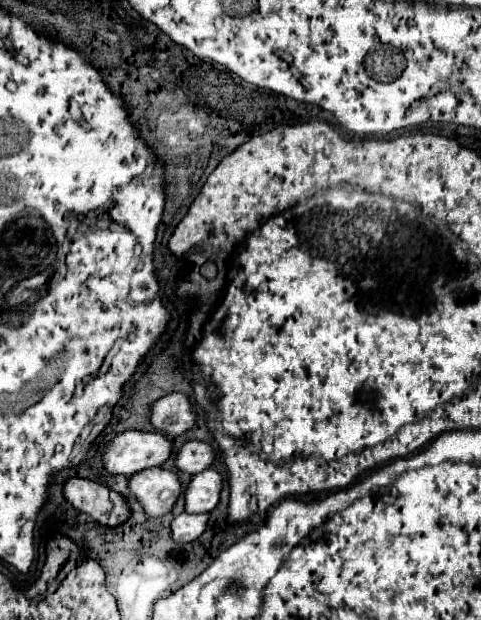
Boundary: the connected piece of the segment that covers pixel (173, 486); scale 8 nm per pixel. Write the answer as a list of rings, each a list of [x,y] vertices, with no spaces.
[[[161,467],[135,473],[129,481],[129,489],[143,503],[149,517],[161,517],[169,513],[183,491],[179,477]]]

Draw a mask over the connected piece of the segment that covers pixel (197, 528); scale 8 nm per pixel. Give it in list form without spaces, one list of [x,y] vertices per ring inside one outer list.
[[[181,513],[173,519],[171,523],[171,531],[173,531],[173,541],[177,543],[191,543],[195,539],[201,537],[201,533],[205,533],[207,529],[207,521],[209,521],[209,513]]]

